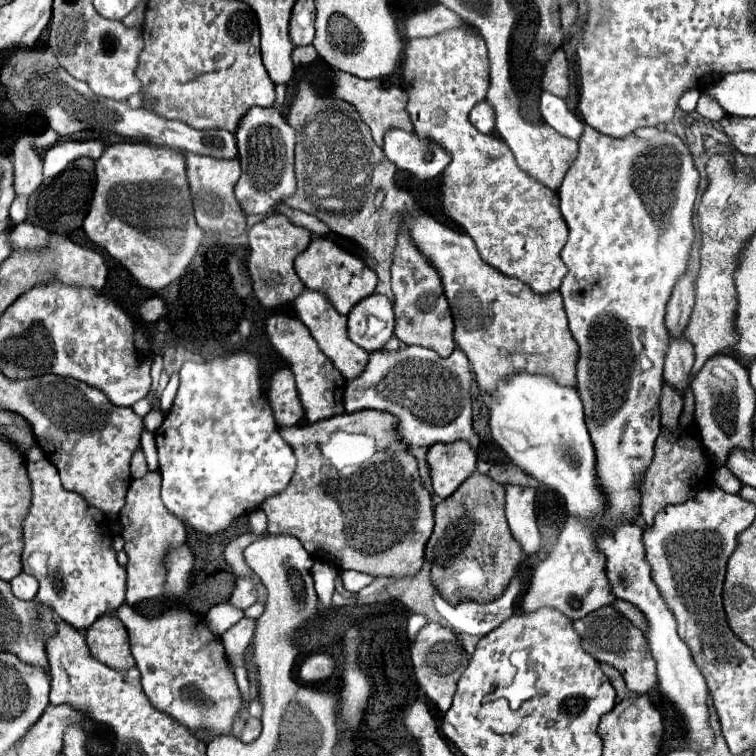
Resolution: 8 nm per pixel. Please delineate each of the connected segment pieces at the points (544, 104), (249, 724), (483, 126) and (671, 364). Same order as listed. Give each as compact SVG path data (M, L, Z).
M543 92L541 94L541 116L543 120L555 128L557 132L561 132L563 136L571 138L571 140L577 140L577 136L581 136L581 128L583 128L583 122L567 108L565 100L559 98L559 96L553 96L549 92Z
M249 716L249 718L247 718L247 722L245 722L245 728L238 738L244 743L251 743L259 737L261 731L261 720L259 720L259 718L251 718L251 716Z
M479 102L471 114L469 114L469 122L483 134L491 134L493 132L493 110L489 108L487 102Z
M683 334L671 336L665 352L665 382L673 384L673 388L679 388L679 392L683 394L683 388L689 384L689 372L693 368L693 362L693 344Z

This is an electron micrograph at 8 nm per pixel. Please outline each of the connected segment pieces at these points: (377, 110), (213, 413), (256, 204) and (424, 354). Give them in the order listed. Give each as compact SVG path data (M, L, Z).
M333 70L333 84L335 84L333 98L349 102L351 106L357 108L361 120L371 128L371 134L373 134L373 140L377 146L383 144L383 134L389 128L401 128L401 130L413 132L413 124L409 120L409 114L405 112L407 92L403 88L397 88L397 86L385 88L385 86L377 84L377 80L361 80L357 76L351 76L351 74L345 74L339 70Z
M235 352L233 356L215 358L211 362L185 362L179 372L177 398L155 432L159 452L159 472L163 476L161 498L165 506L183 522L205 534L215 534L227 528L241 514L249 514L263 500L281 492L293 472L295 456L291 446L281 438L279 426L273 420L273 410L261 390L261 370L255 356Z
M251 108L235 132L241 162L241 180L237 182L235 196L247 214L269 214L277 204L295 194L293 148L295 130L275 108Z
M401 346L399 350L393 350L393 352L391 352L391 350L377 350L377 352L371 352L371 354L369 354L369 360L367 360L363 372L347 384L345 394L343 394L343 404L345 404L345 410L347 410L347 404L365 404L363 408L377 408L377 410L387 410L387 412L395 414L395 416L399 418L399 432L401 432L403 440L405 440L409 446L413 446L413 444L433 446L433 444L437 444L437 442L453 442L453 440L459 440L459 438L461 438L461 440L471 442L473 448L477 448L477 446L479 446L479 438L475 438L477 434L475 434L475 430L471 428L471 392L469 392L469 390L471 390L471 380L473 380L473 374L471 374L471 370L469 370L467 356L465 356L459 348L457 348L449 358L441 358L439 354L435 354L433 350L423 348L423 346Z

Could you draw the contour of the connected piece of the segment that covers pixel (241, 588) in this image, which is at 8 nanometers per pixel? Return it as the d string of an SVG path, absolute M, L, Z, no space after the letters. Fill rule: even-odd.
M237 578L237 586L233 590L233 598L231 598L231 604L239 610L245 610L249 608L253 602L257 602L257 592L255 592L255 586L249 578Z

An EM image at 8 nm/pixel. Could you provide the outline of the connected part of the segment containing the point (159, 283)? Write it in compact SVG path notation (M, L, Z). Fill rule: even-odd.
M121 142L109 146L95 162L97 186L83 222L83 230L91 242L107 250L129 274L149 290L161 290L183 276L189 262L197 254L203 232L193 218L189 182L185 174L185 154L169 148L157 148L147 142Z

